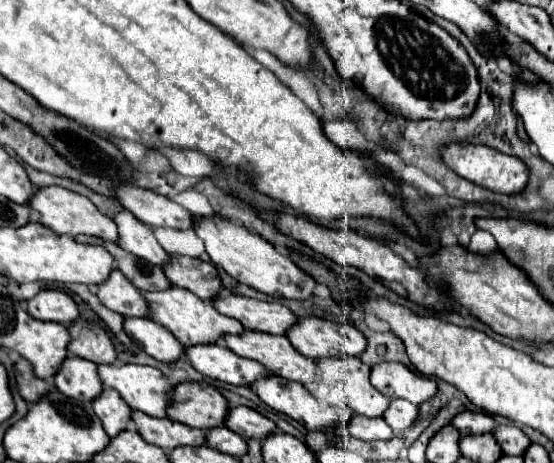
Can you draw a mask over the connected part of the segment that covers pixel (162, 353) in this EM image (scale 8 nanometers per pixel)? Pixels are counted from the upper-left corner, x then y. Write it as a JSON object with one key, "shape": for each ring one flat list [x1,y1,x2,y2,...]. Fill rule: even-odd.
{"shape":[[125,318,125,332,159,362,177,362,185,356,185,346,181,346,169,330,149,318]]}

